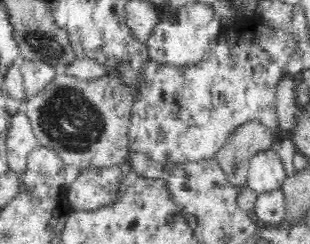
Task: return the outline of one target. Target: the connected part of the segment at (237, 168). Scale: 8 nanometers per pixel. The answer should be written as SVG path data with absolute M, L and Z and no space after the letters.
M248 122L235 131L215 156L227 172L228 179L240 188L246 185L251 158L258 151L270 148L281 137L282 131L268 131L260 124Z

